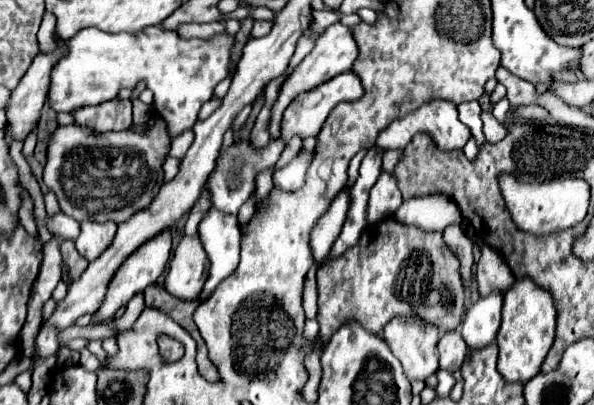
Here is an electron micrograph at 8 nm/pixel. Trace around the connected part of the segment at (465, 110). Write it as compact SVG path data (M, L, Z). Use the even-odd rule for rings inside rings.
M477 100L459 104L459 120L469 126L469 130L473 132L473 136L477 140L477 146L481 146L485 142L485 136L481 132L481 116L479 114L481 114L481 106Z

